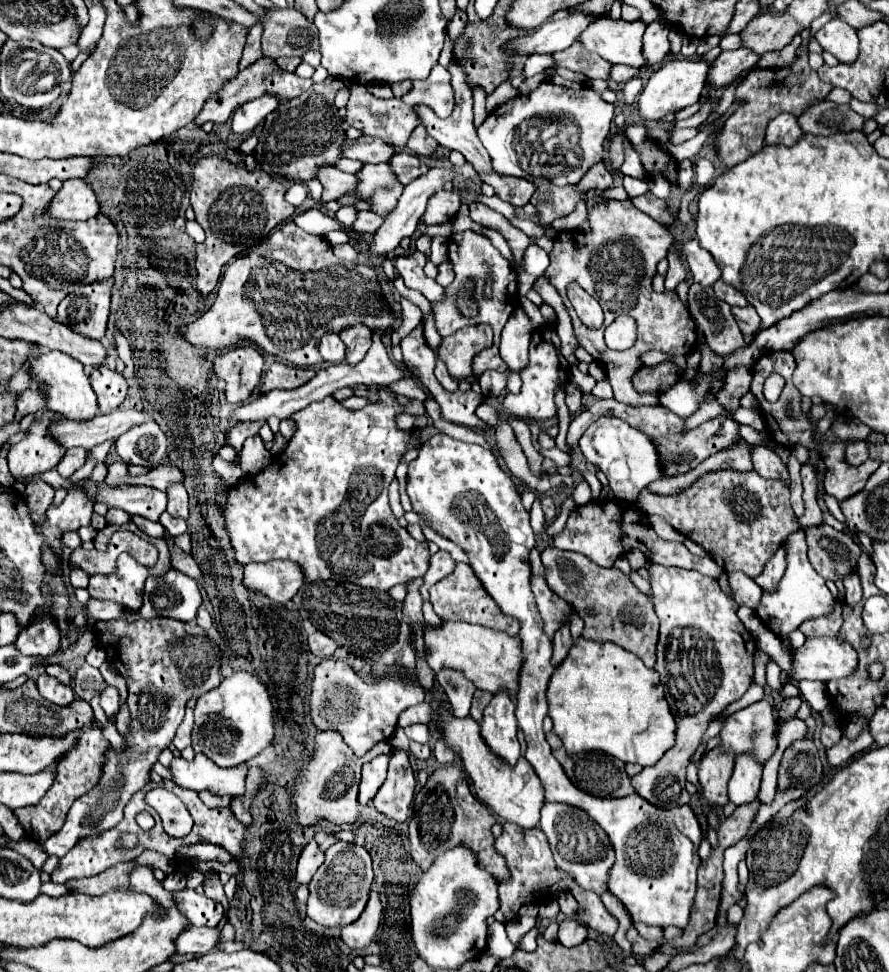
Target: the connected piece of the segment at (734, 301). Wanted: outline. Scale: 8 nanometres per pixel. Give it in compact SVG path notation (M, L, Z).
M717 280L715 282L715 286L713 286L713 292L715 292L715 296L719 298L719 300L723 300L723 302L727 302L729 306L747 306L749 302L747 302L747 298L739 292L739 290L735 290L733 286L729 286L729 284L725 284L723 280Z

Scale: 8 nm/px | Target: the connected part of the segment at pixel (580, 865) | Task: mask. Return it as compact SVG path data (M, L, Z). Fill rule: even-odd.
M545 804L541 808L539 828L545 832L553 858L561 870L565 870L581 888L603 894L607 890L609 870L615 864L615 850L605 830L583 810L571 804Z

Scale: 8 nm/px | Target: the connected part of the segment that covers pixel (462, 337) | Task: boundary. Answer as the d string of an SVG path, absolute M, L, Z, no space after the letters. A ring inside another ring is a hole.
M487 324L467 326L457 330L451 336L445 336L437 350L437 356L445 362L447 372L455 380L463 380L463 378L469 380L473 378L473 372L471 372L473 356L491 344L493 344L491 326Z

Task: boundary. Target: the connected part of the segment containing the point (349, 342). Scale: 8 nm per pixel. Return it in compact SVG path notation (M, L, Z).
M355 324L347 330L343 330L339 336L347 346L345 362L349 366L355 366L357 362L361 362L363 356L367 354L367 350L369 350L369 346L371 346L371 330L363 324Z

